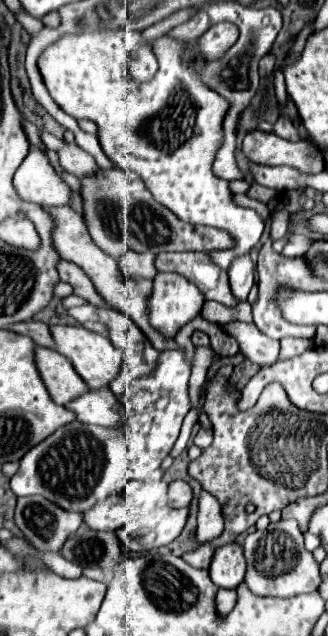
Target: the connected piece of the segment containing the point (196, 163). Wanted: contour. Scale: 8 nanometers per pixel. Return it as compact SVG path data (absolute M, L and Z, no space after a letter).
M112 28L112 30L64 34L58 42L48 46L38 58L40 74L54 100L76 100L76 104L80 104L80 118L88 118L98 124L98 138L106 156L118 168L126 172L136 172L162 206L172 210L182 222L206 224L220 230L228 230L232 234L232 240L236 240L232 248L208 252L212 264L220 266L222 270L228 270L236 258L252 252L252 248L258 244L264 232L262 218L254 210L234 206L230 200L228 180L216 178L210 170L214 152L222 142L222 118L228 110L228 102L220 94L206 88L198 80L198 76L190 72L188 64L180 60L180 44L166 36L151 43L151 48L160 64L158 74L148 84L129 81L126 77L126 68L128 70L128 65L131 65L131 55L136 45L142 41L141 32Z

